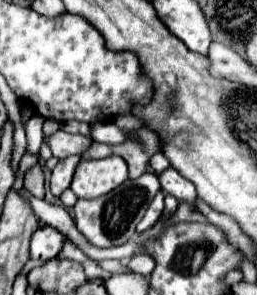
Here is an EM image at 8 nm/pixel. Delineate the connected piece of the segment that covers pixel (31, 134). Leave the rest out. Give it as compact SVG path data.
M34 114L28 121L27 125L24 125L27 138L26 151L31 151L31 153L39 153L39 147L41 147L43 142L43 123L45 118L41 117L39 114Z

